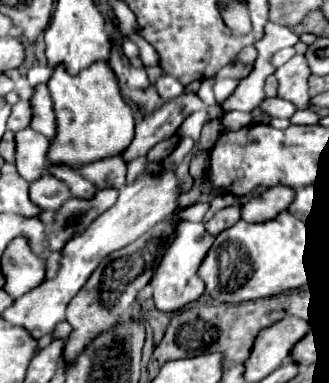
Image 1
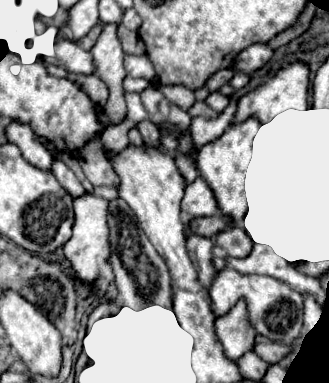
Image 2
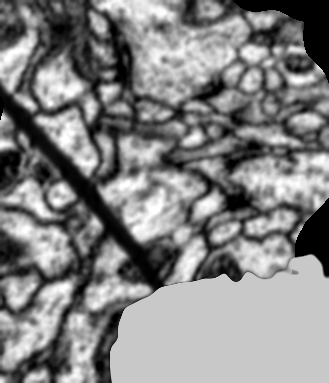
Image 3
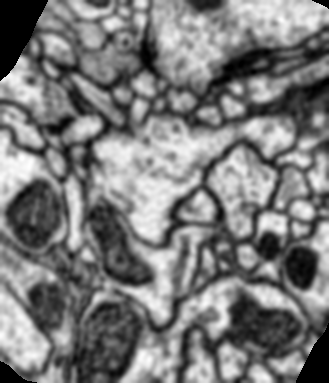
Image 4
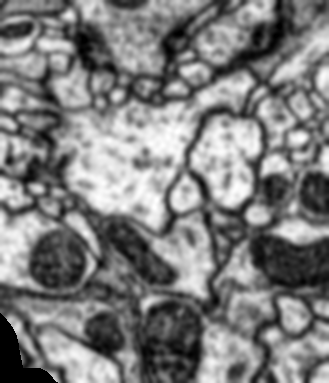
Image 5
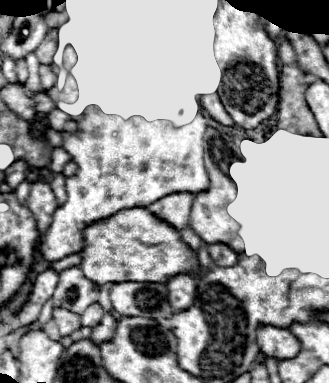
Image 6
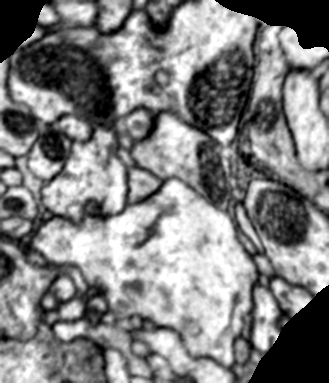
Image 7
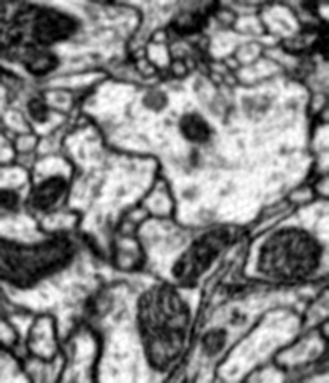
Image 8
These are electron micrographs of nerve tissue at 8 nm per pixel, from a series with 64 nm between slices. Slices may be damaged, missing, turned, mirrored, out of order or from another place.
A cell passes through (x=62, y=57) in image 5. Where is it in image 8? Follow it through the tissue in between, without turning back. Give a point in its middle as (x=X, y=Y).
(x=245, y=55)

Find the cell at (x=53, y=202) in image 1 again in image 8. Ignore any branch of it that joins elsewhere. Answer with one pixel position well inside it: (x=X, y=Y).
(x=62, y=222)

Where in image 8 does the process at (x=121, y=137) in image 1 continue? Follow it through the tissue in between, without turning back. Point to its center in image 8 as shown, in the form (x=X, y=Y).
(x=103, y=184)

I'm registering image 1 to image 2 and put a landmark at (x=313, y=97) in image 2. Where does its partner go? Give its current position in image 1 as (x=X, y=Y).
(x=48, y=22)

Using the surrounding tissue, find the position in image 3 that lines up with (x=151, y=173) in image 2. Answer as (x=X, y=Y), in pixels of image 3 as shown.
(x=138, y=202)

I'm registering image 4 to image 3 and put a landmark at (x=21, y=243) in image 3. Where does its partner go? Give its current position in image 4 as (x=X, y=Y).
(x=253, y=312)

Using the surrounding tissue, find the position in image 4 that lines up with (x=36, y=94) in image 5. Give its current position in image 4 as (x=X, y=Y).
(x=90, y=61)

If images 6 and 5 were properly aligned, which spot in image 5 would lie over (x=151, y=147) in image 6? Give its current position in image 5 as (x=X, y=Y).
(x=121, y=167)

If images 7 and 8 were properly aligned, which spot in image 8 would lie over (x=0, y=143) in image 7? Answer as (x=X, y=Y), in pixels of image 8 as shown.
(x=2, y=170)

